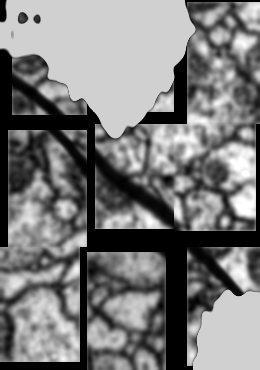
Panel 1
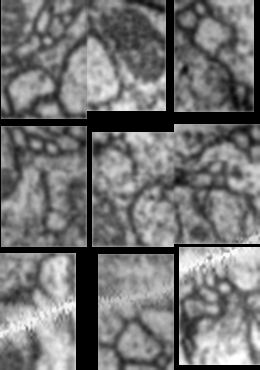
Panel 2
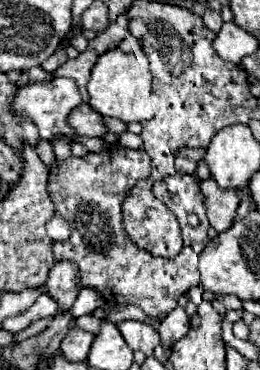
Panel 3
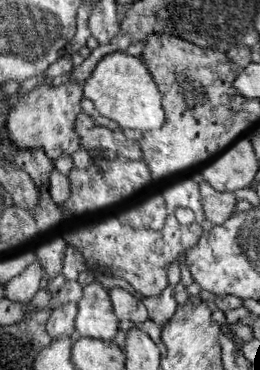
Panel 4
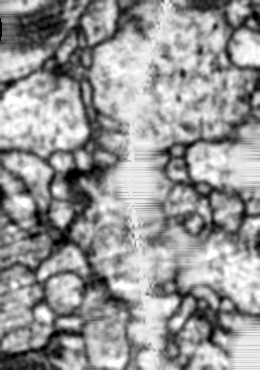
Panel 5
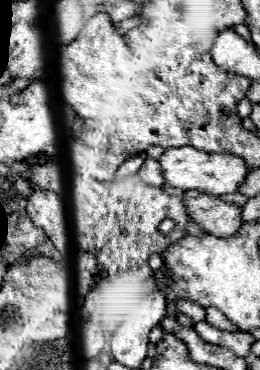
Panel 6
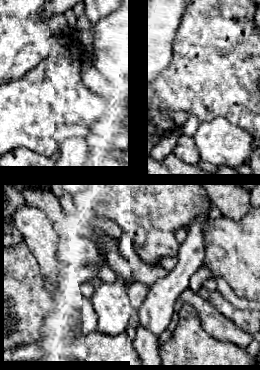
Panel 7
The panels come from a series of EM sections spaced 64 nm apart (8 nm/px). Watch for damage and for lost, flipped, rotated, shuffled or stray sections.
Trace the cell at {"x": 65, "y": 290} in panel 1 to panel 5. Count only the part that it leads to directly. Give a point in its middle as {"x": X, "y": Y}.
{"x": 67, "y": 352}

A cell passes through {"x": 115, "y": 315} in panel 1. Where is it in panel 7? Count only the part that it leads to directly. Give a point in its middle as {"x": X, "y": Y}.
{"x": 136, "y": 292}

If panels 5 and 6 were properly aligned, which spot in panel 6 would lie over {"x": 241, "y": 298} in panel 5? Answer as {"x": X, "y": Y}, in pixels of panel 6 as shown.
{"x": 232, "y": 308}

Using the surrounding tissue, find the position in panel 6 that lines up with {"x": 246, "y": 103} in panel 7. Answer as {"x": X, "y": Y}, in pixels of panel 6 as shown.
{"x": 221, "y": 134}

